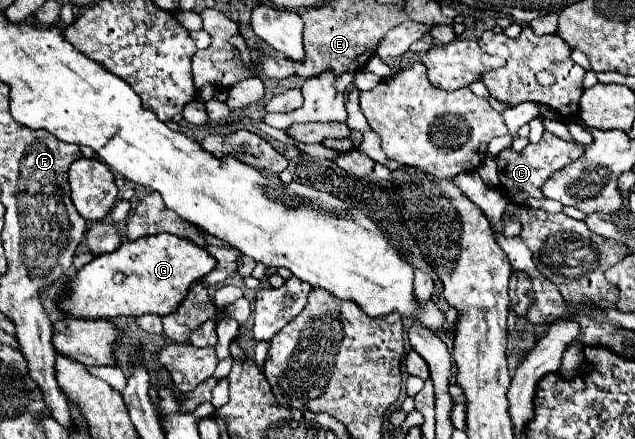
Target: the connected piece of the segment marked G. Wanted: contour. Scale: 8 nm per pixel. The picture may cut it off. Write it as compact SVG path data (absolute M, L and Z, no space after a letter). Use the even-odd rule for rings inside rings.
M156 234L138 240L124 240L120 248L110 254L96 256L70 280L68 292L60 306L64 312L80 318L172 314L190 292L190 286L212 272L214 266L216 258L188 238L174 234ZM114 270L118 270L117 277L112 277ZM127 276L128 282L124 284Z

